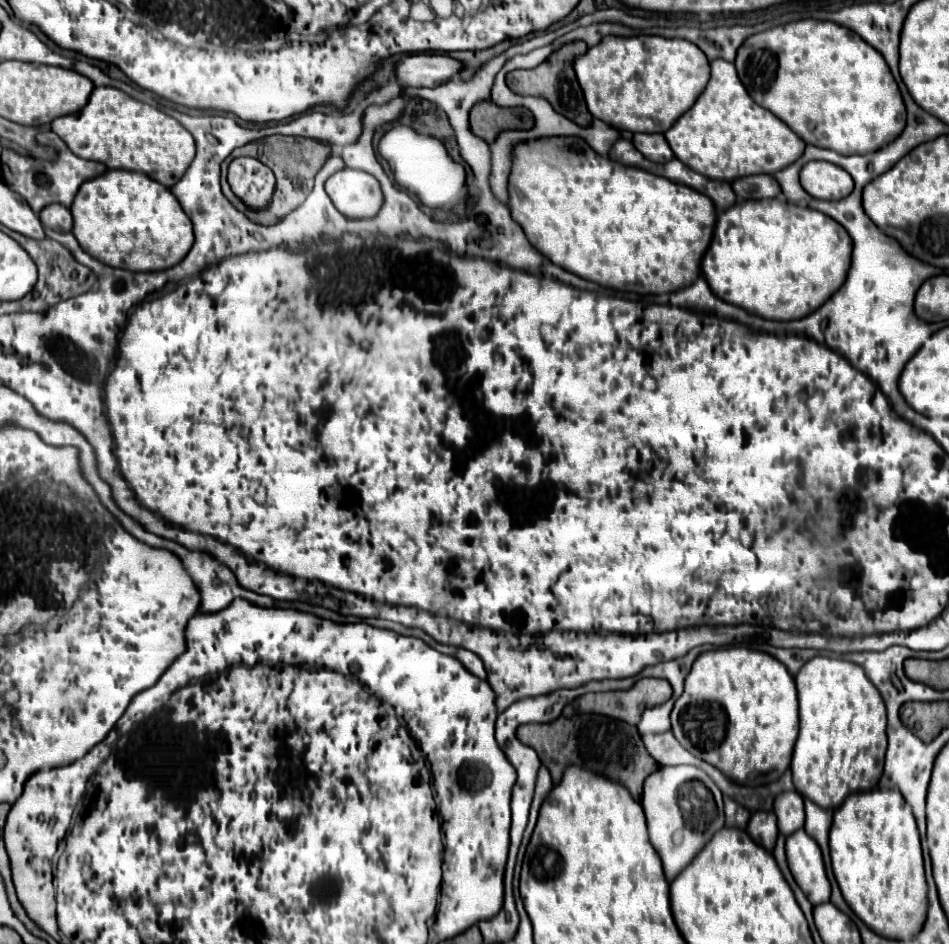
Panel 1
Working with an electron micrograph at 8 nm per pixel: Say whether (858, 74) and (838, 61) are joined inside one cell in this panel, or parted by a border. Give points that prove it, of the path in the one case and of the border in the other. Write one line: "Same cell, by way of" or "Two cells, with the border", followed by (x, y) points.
Same cell, by way of (848, 70)

